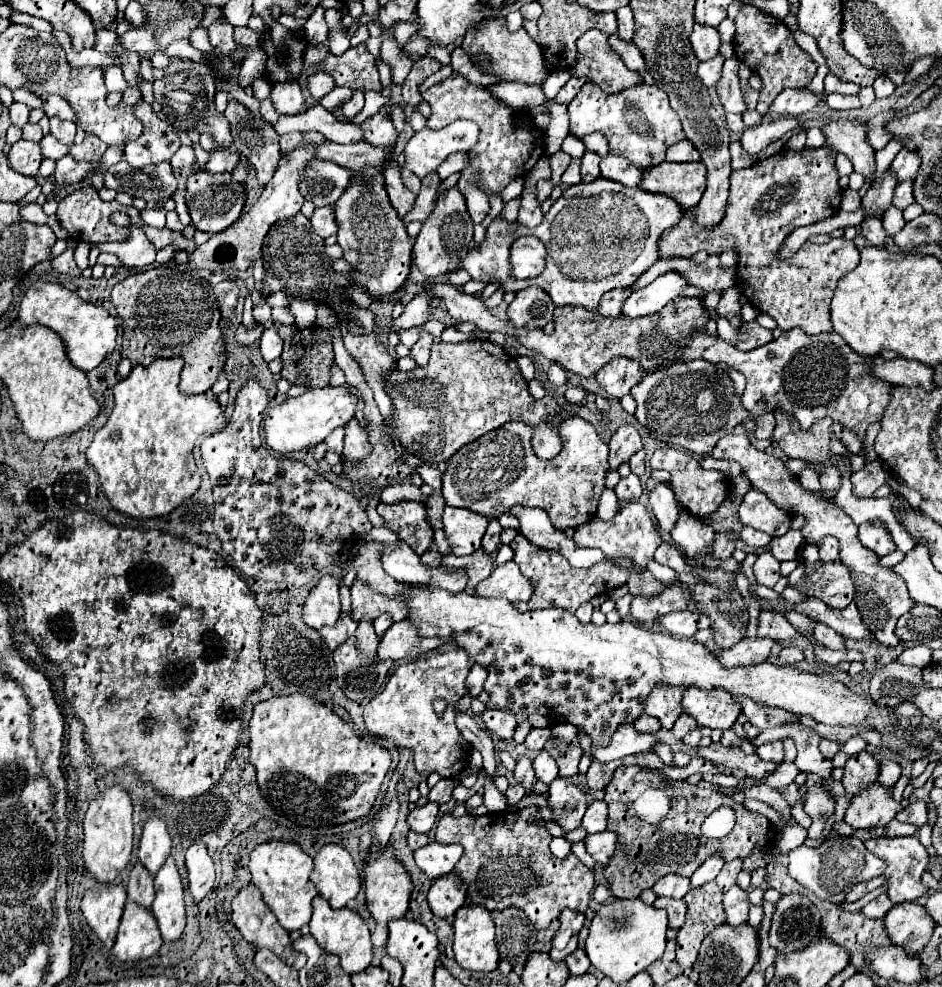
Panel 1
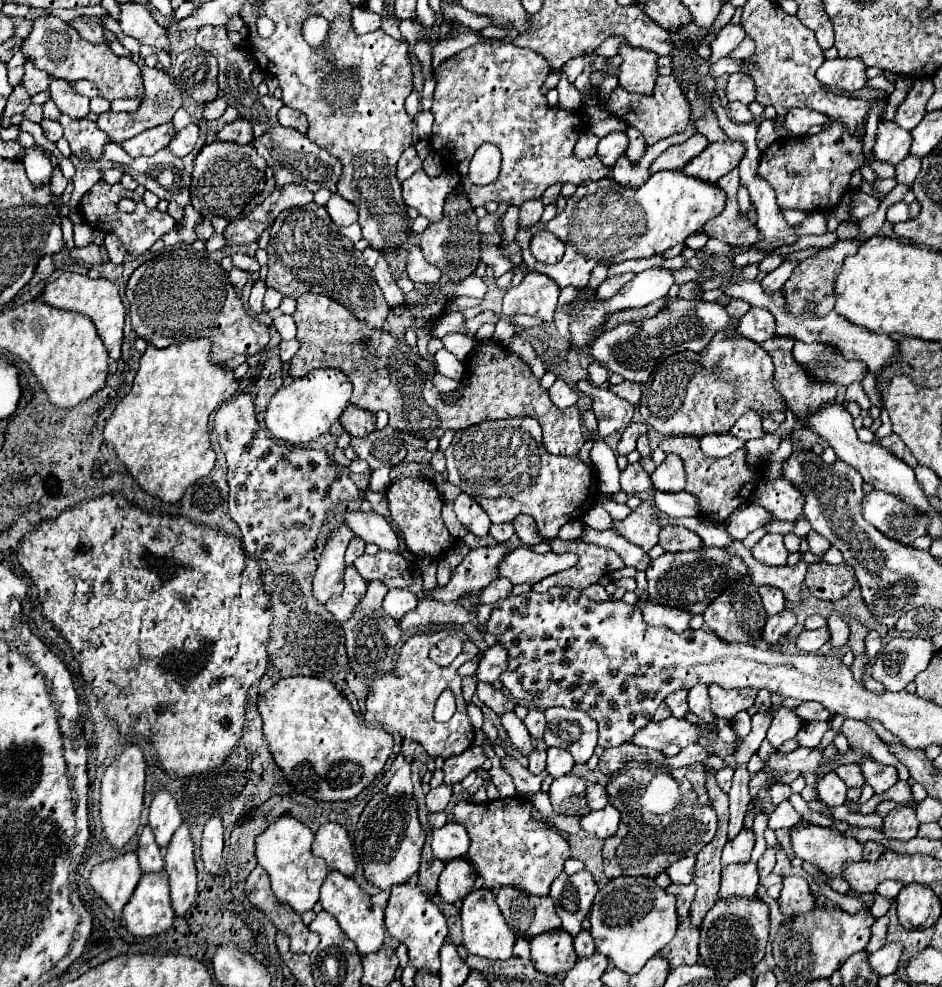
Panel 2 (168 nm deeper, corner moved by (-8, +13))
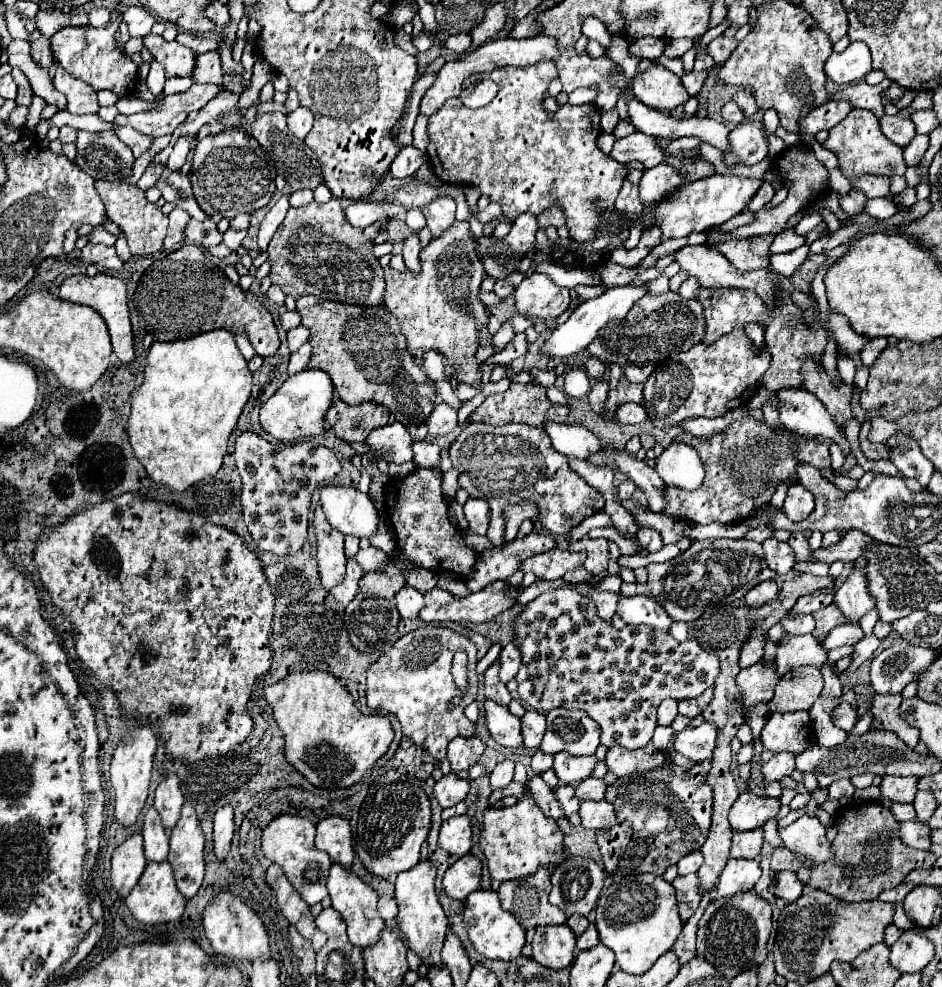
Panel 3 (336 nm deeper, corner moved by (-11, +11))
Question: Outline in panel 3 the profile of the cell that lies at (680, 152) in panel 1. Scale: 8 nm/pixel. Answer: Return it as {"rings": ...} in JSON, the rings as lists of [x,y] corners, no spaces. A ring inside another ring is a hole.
{"rings":[[[659,163],[651,169],[645,169],[639,183],[639,197],[643,199],[643,205],[655,203],[655,199],[663,199],[671,187],[679,187],[683,183],[687,183],[687,175],[681,175],[669,163]]]}

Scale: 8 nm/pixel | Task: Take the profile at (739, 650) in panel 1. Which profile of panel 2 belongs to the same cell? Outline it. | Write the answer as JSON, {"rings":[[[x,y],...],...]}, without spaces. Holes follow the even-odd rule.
{"rings":[[[786,609],[784,613],[778,613],[774,617],[768,617],[766,621],[766,627],[764,627],[764,641],[770,645],[770,643],[776,643],[784,633],[788,633],[792,627],[796,625],[796,613]]]}

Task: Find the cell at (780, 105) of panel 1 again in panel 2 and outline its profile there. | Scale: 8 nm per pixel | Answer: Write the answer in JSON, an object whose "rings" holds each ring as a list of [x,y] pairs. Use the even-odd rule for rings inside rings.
{"rings":[[[836,57],[832,61],[824,61],[816,73],[816,77],[822,81],[824,87],[830,89],[840,89],[840,91],[856,91],[866,87],[868,77],[866,77],[866,65],[858,59],[842,59]]]}

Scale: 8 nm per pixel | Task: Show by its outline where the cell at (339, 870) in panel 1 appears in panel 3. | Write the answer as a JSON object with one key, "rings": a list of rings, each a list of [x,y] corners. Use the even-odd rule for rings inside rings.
{"rings":[[[325,817],[317,823],[315,847],[329,853],[329,857],[345,869],[351,869],[353,863],[353,839],[349,821],[343,817]]]}

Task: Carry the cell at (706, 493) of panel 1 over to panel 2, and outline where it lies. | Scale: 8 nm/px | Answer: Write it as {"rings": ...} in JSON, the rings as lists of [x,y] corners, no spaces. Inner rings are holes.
{"rings":[[[670,435],[660,441],[660,449],[664,453],[676,453],[682,457],[686,473],[688,473],[688,483],[684,491],[696,495],[700,501],[700,515],[706,519],[712,519],[716,523],[724,523],[740,505],[750,501],[748,497],[756,489],[756,485],[762,479],[762,469],[752,467],[746,463],[746,449],[740,447],[736,453],[722,457],[722,459],[712,459],[706,457],[698,445],[698,437],[688,437],[688,435]]]}

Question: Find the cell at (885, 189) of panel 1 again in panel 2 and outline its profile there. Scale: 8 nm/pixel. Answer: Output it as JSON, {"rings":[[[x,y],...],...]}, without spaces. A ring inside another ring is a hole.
{"rings":[[[880,121],[876,131],[876,145],[874,145],[874,157],[878,161],[886,163],[900,163],[908,153],[912,145],[912,135],[906,129],[900,129],[894,121]]]}

